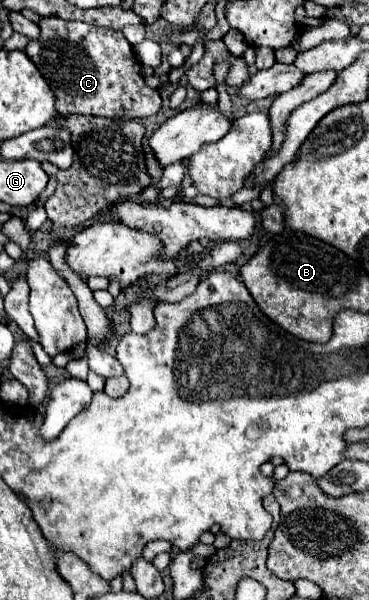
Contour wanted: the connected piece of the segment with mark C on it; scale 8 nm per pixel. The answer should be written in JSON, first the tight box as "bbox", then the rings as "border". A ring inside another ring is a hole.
{"bbox":[25,16,161,118],"border":[[[57,16],[41,18],[39,28],[39,40],[29,40],[25,52],[55,92],[57,112],[61,116],[91,114],[105,118],[145,118],[159,112],[161,96],[141,78],[141,64],[123,32],[95,28],[87,22],[63,20]]]}

